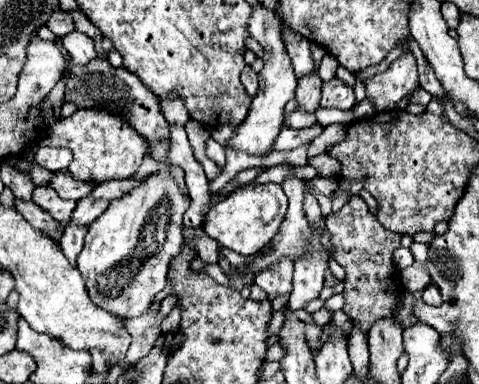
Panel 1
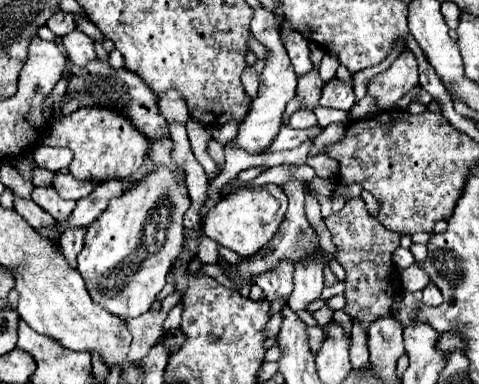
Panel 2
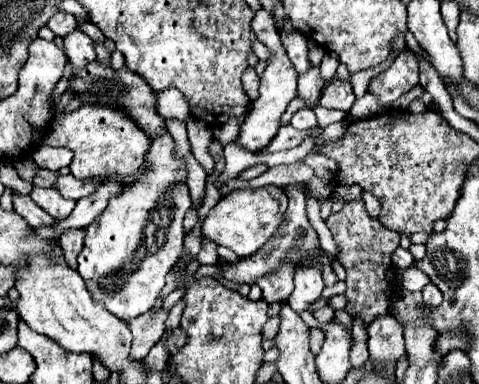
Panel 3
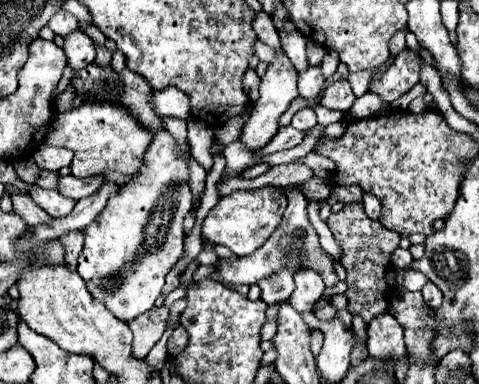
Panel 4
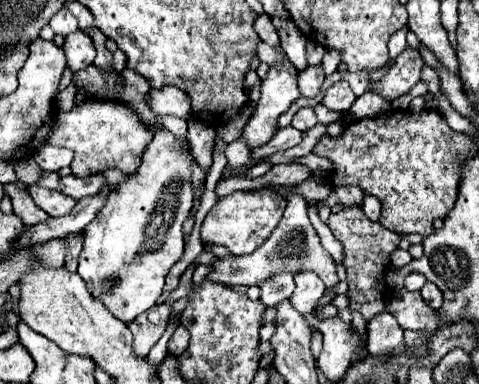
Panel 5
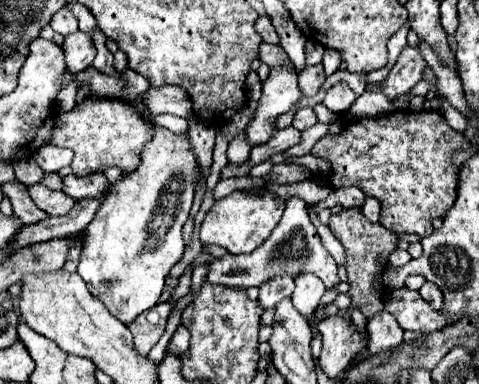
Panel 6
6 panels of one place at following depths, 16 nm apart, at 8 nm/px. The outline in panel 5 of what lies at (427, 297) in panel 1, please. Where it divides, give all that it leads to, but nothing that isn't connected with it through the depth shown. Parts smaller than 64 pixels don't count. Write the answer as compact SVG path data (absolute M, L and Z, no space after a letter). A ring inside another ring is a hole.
M426 282L426 284L424 284L424 288L420 290L420 294L422 294L422 298L424 298L424 302L426 302L428 306L432 306L434 310L436 310L436 308L440 308L440 304L442 304L442 292L438 290L438 286L436 286L436 284Z

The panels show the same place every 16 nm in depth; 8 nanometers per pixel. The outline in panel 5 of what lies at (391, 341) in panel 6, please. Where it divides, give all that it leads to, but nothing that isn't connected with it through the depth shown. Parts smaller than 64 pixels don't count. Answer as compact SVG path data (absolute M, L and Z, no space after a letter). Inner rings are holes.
M388 312L374 316L368 322L368 340L366 340L366 348L374 358L386 356L400 356L400 352L404 352L404 338L402 338L402 328L396 322L396 318Z

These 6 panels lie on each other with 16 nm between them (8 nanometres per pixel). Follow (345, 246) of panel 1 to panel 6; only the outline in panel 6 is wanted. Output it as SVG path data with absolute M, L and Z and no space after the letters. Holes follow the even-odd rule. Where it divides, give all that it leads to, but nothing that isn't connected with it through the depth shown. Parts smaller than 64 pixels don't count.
M344 208L340 214L332 214L330 218L330 230L332 234L342 242L344 250L346 250L346 272L348 272L348 296L352 298L352 310L360 310L364 314L366 320L370 320L374 314L384 310L384 294L386 288L384 284L380 288L374 286L374 278L382 276L384 268L388 266L388 256L396 250L400 238L390 232L384 230L378 222L370 222L360 208Z

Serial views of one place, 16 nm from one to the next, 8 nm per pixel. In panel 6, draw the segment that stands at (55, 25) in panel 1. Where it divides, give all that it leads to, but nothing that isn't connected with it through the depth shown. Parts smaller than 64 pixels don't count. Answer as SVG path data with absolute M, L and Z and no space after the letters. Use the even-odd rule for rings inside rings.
M60 8L60 12L56 12L56 16L52 16L50 26L52 26L52 30L56 34L68 36L68 34L78 30L78 20L76 20L76 16L68 8Z

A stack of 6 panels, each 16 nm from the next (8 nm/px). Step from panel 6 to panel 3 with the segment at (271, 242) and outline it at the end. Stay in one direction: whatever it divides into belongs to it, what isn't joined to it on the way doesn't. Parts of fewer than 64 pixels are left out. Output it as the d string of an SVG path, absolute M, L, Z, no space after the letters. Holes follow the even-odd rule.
M290 182L284 186L284 192L290 200L288 204L288 210L284 214L284 220L280 224L280 228L276 230L276 236L272 236L272 240L268 240L268 244L264 244L264 248L260 248L252 258L242 258L240 262L236 264L230 264L230 262L222 262L222 276L230 282L242 282L242 284L254 284L256 278L276 270L282 262L290 262L290 264L298 264L298 262L320 262L322 264L322 276L324 276L324 284L326 286L332 286L338 282L336 274L332 272L330 268L330 256L326 256L320 248L318 248L318 236L314 232L314 228L310 226L308 218L306 218L306 210L304 210L304 186L300 182Z

